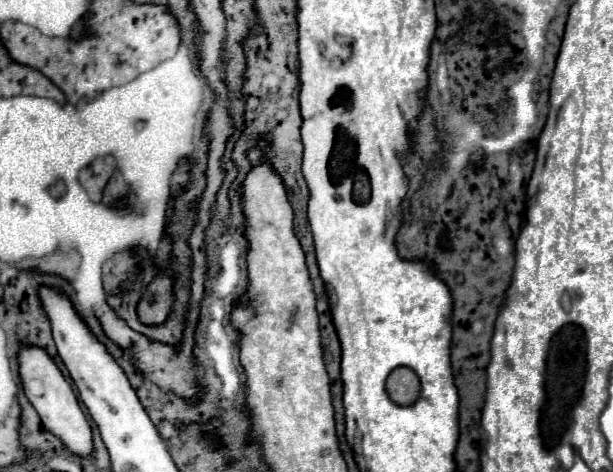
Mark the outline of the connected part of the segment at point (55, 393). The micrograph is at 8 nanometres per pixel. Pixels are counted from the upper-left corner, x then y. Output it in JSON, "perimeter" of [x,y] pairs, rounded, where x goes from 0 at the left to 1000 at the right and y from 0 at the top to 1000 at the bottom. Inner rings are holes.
{"perimeter":[[[36,729],[29,742],[29,775],[33,775],[33,805],[36,805],[39,835],[49,847],[49,856],[59,864],[62,881],[69,886],[69,898],[85,919],[91,919],[111,945],[111,953],[117,953],[121,962],[131,962],[131,966],[144,966],[150,958],[147,903],[140,894],[137,873],[127,860],[117,818],[108,809],[98,780],[82,758],[82,750],[65,733]]]}

